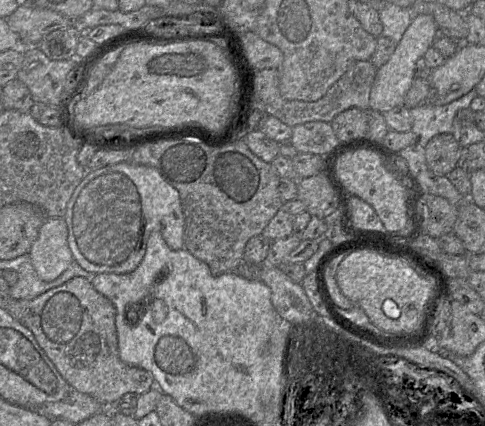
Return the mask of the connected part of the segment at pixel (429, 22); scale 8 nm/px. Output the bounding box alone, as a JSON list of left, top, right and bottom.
[369,16,438,113]

